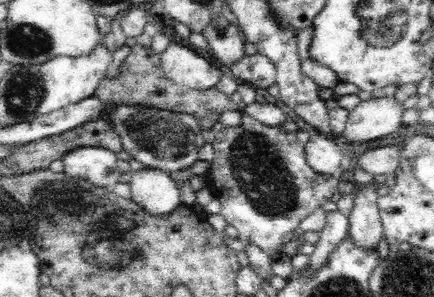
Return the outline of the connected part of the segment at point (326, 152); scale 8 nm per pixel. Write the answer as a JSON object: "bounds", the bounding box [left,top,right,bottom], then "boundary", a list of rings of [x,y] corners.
{"bounds":[304,133,344,175],"boundary":[[[322,133],[312,135],[305,144],[304,150],[306,163],[323,175],[332,175],[339,169],[344,156],[336,141]]]}

